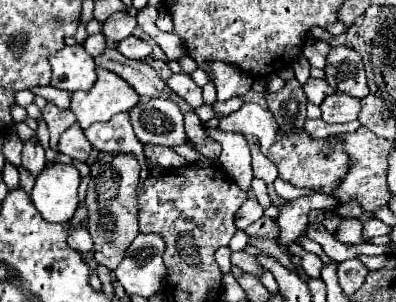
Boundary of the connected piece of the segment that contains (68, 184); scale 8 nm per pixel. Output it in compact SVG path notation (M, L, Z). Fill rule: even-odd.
M56 163L36 177L30 199L44 221L66 223L78 207L78 185L78 169L74 165Z

